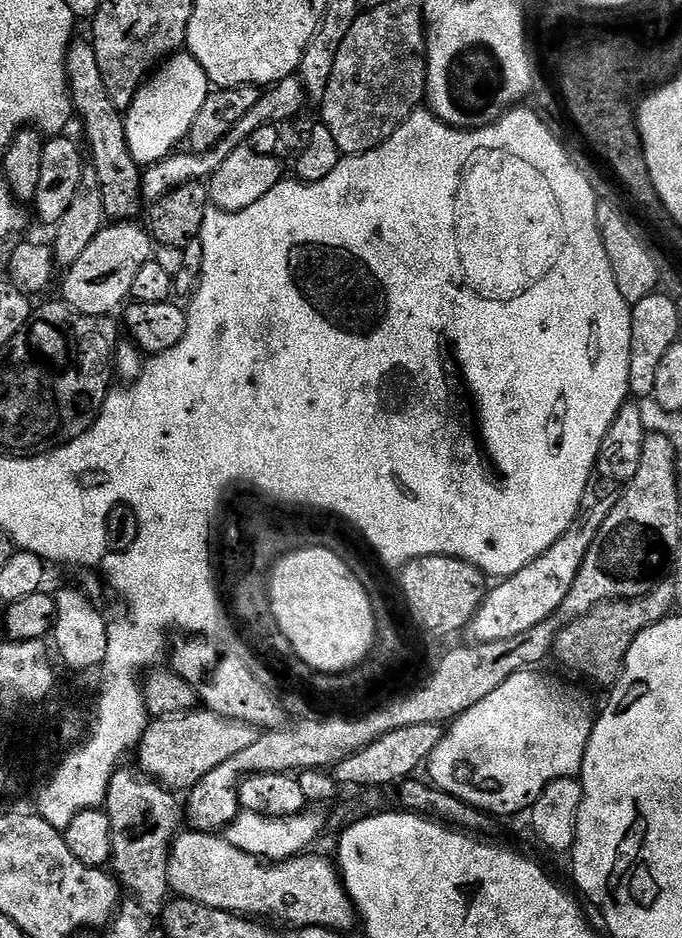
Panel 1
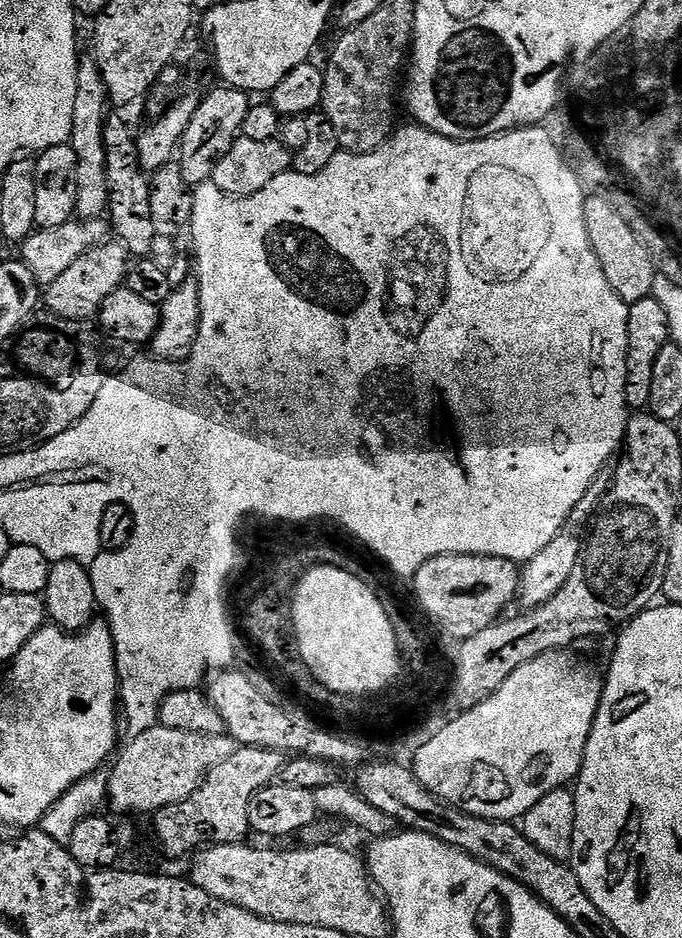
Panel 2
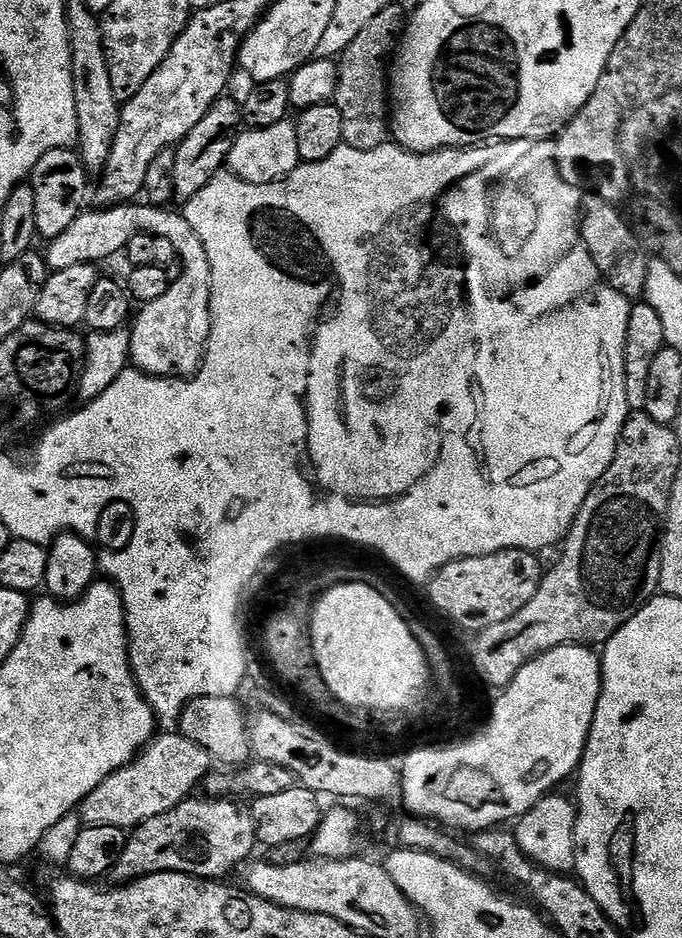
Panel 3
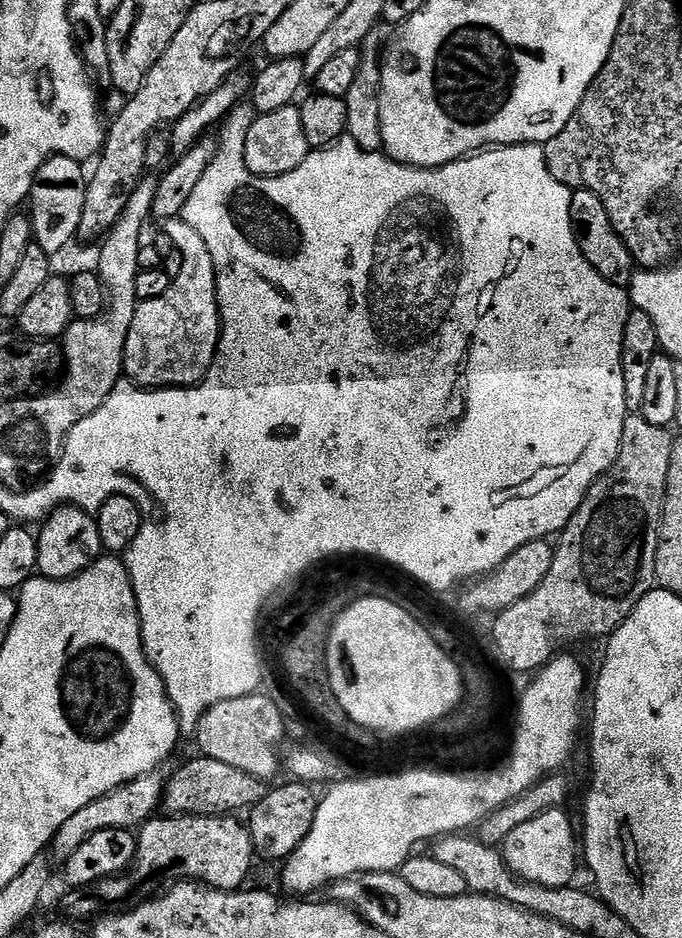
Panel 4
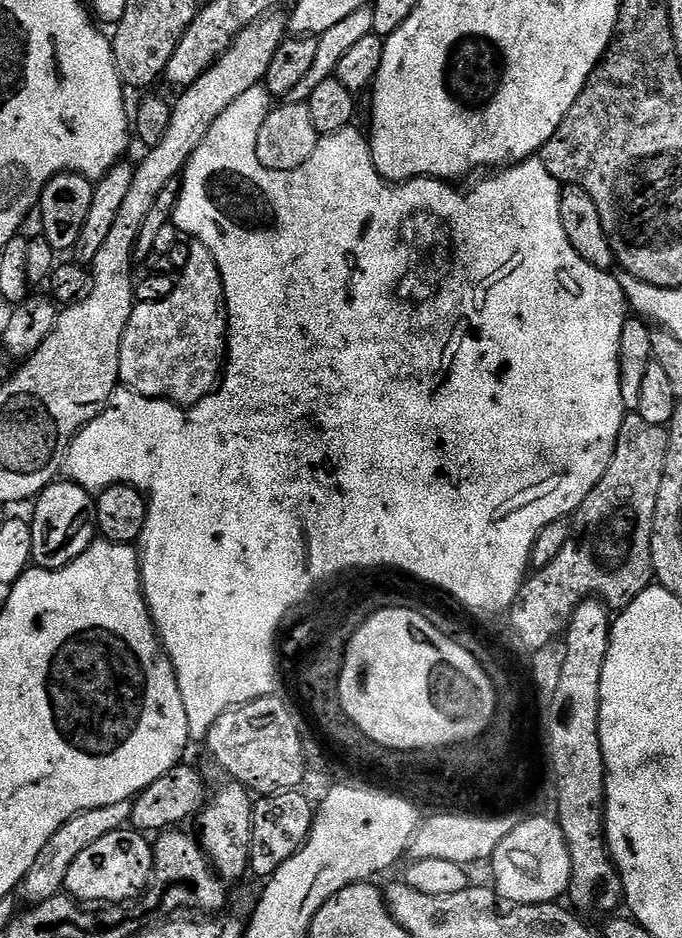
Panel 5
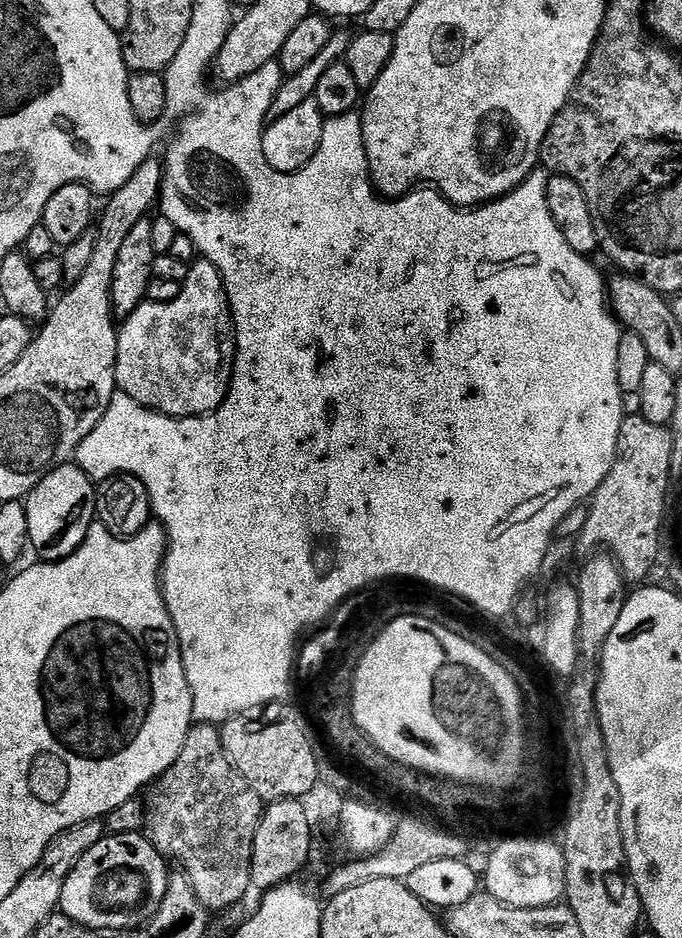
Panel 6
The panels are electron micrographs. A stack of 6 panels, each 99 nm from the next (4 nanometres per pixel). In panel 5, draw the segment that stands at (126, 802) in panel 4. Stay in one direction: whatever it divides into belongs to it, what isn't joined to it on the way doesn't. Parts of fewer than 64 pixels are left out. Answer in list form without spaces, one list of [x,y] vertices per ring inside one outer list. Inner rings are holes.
[[[123,800],[114,806],[98,806],[94,810],[86,810],[70,818],[70,822],[62,825],[54,834],[54,838],[50,838],[50,842],[42,846],[38,858],[34,858],[34,866],[30,866],[30,870],[24,876],[22,893],[24,892],[25,898],[28,899],[27,903],[29,905],[40,904],[46,898],[61,895],[64,879],[74,858],[78,858],[78,854],[82,854],[86,846],[98,842],[98,838],[125,827],[132,818],[132,803],[132,800]]]

